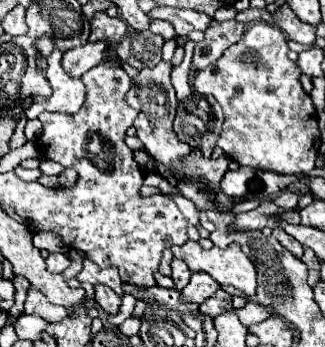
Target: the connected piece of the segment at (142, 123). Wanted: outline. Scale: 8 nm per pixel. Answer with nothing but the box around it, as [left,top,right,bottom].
[126,61,192,167]

